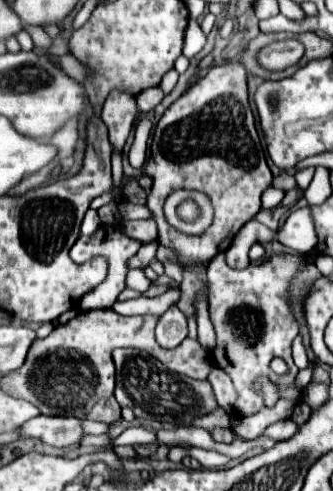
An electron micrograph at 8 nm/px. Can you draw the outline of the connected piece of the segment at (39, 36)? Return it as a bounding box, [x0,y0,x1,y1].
[25,27,53,49]

